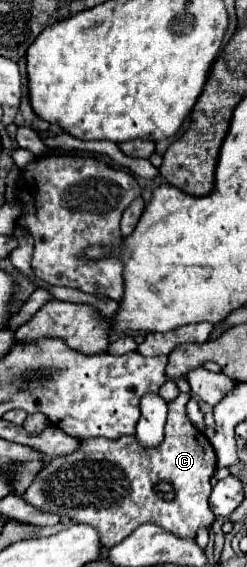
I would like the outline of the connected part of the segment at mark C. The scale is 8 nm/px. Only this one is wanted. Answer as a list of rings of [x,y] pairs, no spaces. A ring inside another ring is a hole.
[[[180,394],[176,400],[168,404],[166,438],[156,450],[144,450],[142,446],[138,446],[134,436],[118,438],[118,442],[110,442],[106,438],[82,440],[76,452],[48,462],[44,470],[38,472],[32,486],[24,494],[24,500],[44,512],[70,516],[72,520],[80,524],[94,526],[100,534],[102,546],[108,550],[120,544],[132,530],[136,530],[140,524],[146,524],[146,522],[158,524],[164,530],[174,532],[182,538],[196,538],[196,530],[200,526],[210,528],[214,522],[214,512],[210,510],[208,498],[212,490],[210,478],[216,470],[216,454],[208,438],[200,434],[198,428],[194,428],[192,422],[188,420],[186,416],[188,400],[190,400],[190,394]]]

